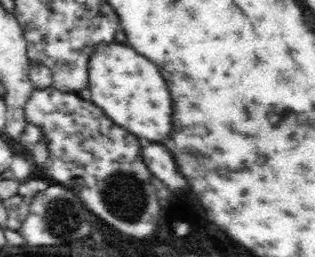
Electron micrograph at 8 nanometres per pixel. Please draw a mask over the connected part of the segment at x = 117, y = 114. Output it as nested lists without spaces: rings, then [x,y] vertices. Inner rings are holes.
[[[116,41],[111,45],[98,45],[90,57],[88,81],[91,101],[95,101],[107,117],[119,123],[119,127],[149,141],[163,141],[169,137],[173,129],[171,95],[159,69],[143,55]]]

